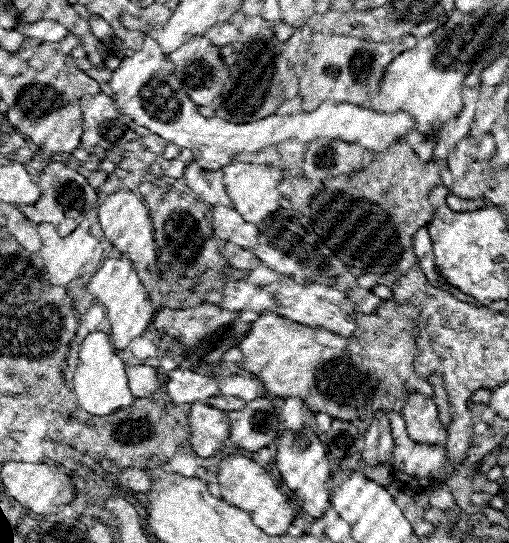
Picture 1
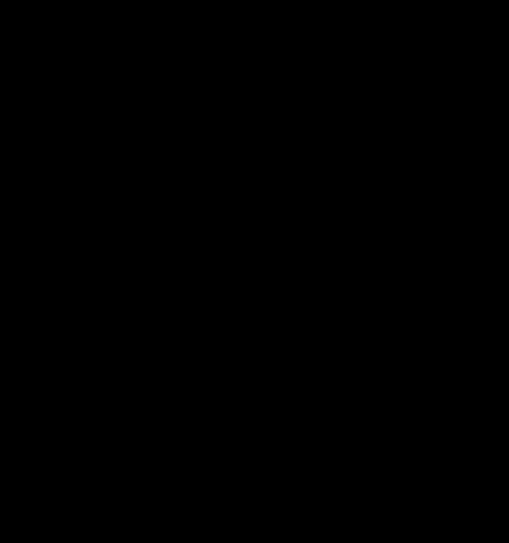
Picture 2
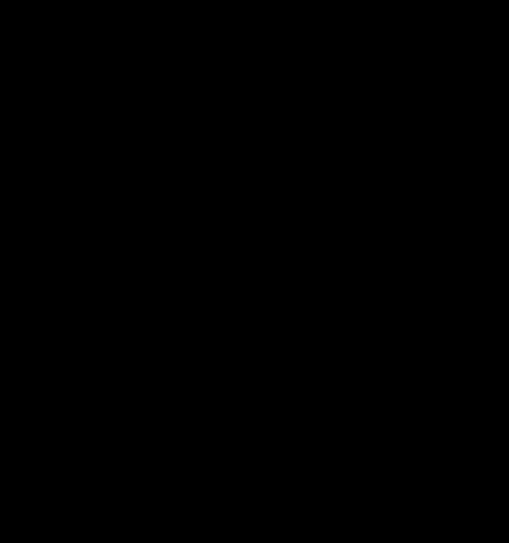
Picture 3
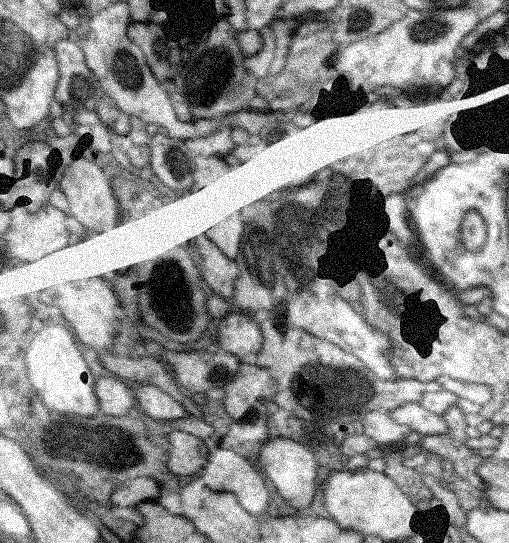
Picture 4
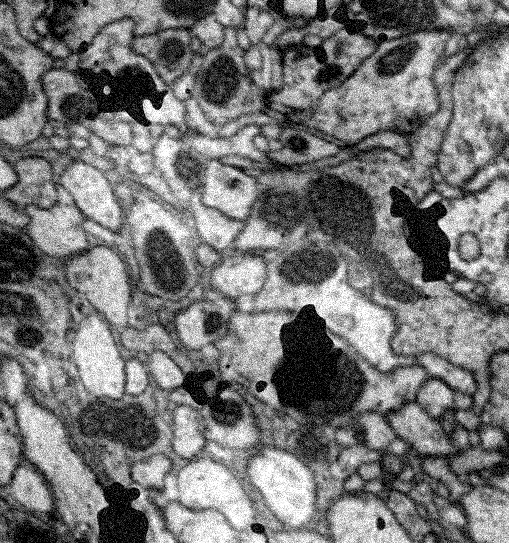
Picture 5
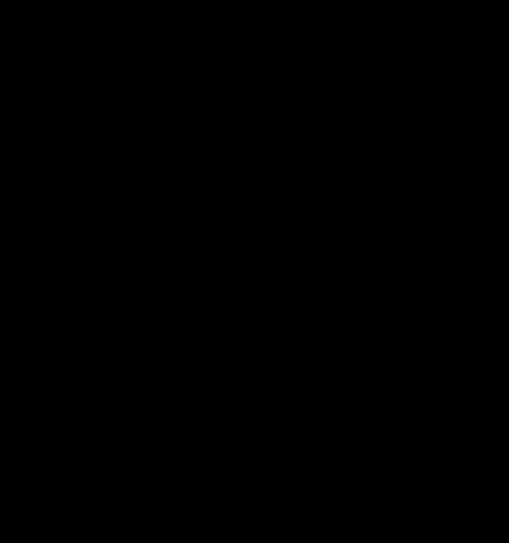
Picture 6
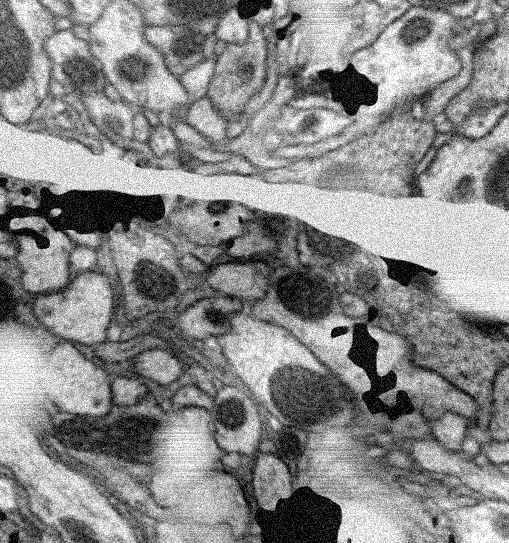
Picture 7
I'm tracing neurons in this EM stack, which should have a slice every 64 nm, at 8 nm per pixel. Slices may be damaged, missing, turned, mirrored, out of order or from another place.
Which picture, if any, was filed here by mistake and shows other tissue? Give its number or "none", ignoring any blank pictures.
none

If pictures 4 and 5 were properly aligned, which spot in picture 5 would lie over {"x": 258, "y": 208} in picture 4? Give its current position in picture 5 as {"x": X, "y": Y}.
{"x": 282, "y": 177}

